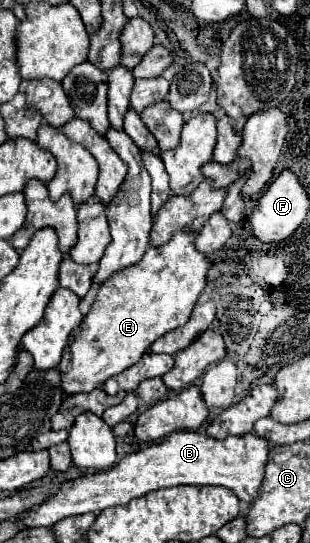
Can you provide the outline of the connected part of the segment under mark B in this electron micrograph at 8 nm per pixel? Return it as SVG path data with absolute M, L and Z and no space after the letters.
M198 431L170 433L164 441L126 455L108 471L68 481L54 497L46 499L42 505L32 507L28 513L20 515L20 519L28 527L52 527L64 517L90 511L100 513L108 507L128 505L134 497L142 497L150 491L176 485L222 485L232 489L238 499L254 503L264 483L268 447L270 441L252 433L226 437L224 441L216 441Z

